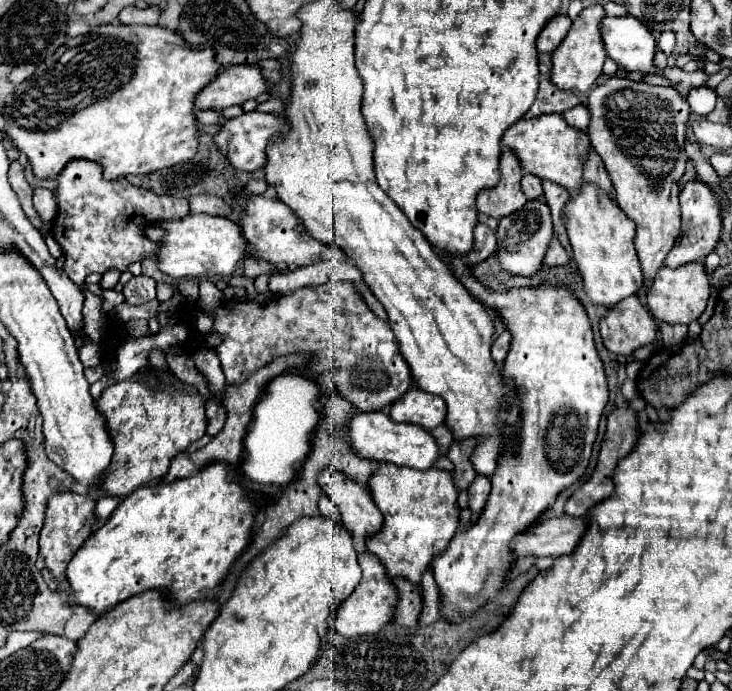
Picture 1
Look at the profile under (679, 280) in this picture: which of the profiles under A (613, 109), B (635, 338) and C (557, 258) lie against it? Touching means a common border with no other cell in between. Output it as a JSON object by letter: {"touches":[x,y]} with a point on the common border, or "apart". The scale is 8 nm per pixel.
{"A":{"touches":[653,279]},"B":{"touches":[650,313]},"C":"apart"}

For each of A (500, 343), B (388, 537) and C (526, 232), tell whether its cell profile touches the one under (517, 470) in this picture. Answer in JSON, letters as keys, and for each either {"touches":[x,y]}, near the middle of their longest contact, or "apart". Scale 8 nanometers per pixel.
{"A":{"touches":[509,346]},"B":{"touches":[441,551]},"C":{"touches":[496,241]}}

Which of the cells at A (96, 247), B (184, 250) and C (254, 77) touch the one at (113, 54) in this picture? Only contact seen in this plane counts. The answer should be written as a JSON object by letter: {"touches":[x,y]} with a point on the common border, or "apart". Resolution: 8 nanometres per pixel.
{"A":{"touches":[92,161]},"B":"apart","C":{"touches":[204,86]}}

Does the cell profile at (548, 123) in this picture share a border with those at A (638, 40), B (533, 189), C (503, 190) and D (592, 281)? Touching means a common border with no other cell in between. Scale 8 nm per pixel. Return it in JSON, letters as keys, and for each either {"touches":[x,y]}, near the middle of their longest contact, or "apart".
{"A":"apart","B":{"touches":[534,175]},"C":{"touches":[516,157]},"D":{"touches":[563,185]}}

